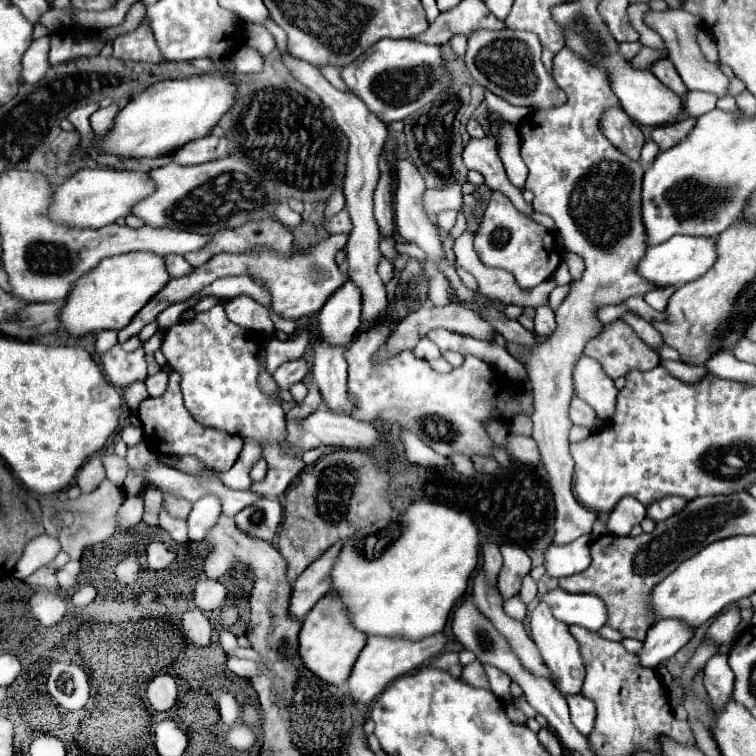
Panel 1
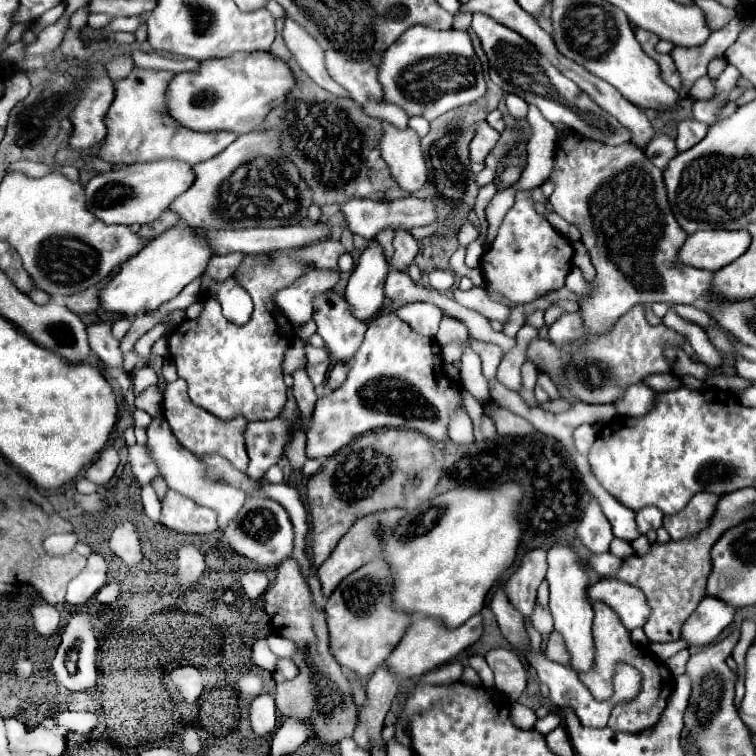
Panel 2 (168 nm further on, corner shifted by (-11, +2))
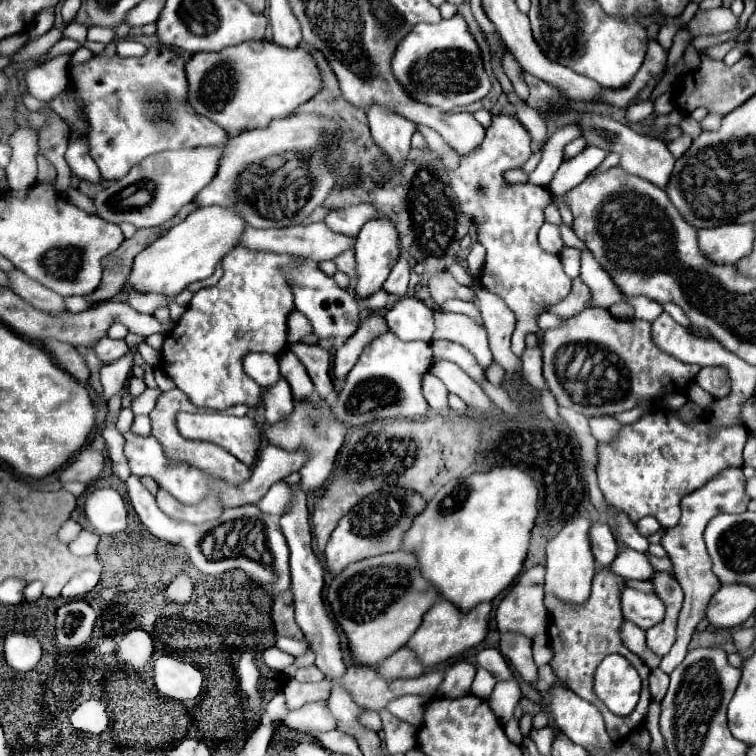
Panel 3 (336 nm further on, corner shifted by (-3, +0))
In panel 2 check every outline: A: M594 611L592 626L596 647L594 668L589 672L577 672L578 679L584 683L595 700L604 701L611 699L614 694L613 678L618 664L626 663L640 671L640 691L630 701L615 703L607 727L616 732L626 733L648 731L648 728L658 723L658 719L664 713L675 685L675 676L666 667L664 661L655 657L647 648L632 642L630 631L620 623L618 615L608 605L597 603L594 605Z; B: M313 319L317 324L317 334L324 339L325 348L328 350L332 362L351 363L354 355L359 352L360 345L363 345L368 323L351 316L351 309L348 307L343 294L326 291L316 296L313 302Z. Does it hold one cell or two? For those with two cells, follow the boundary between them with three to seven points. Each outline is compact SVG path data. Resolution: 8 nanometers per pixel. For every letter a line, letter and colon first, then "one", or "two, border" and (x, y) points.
A: one
B: one

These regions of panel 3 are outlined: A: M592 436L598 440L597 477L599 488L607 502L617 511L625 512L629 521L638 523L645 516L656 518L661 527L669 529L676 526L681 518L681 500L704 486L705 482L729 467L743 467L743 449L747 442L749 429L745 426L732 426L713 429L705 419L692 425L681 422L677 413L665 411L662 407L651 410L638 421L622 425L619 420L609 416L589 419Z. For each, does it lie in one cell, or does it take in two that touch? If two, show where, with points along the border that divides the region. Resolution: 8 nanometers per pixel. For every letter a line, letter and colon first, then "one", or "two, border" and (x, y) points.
A: two, border (623, 425), (611, 440), (599, 443)

